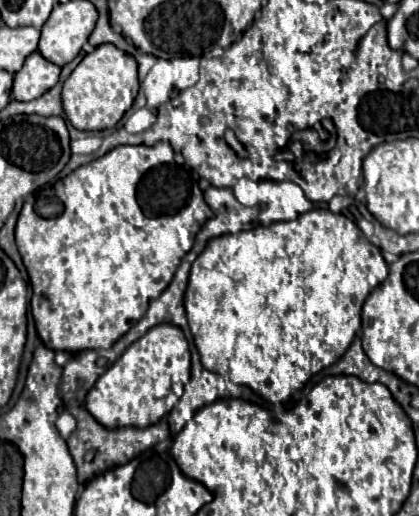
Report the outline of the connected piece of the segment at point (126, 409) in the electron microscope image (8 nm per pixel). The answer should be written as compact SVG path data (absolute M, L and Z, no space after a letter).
M161 323L149 329L139 341L135 341L107 373L103 373L93 389L87 393L85 407L105 427L149 427L165 417L173 405L181 399L183 387L191 377L191 353L189 343L181 327Z

